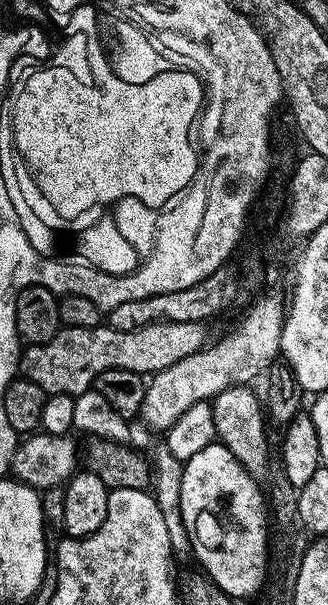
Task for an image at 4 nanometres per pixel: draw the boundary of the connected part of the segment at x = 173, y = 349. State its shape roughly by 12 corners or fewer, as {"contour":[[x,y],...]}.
{"contour":[[204,323],[67,328],[19,357],[76,397],[103,370],[154,374],[207,344]]}

